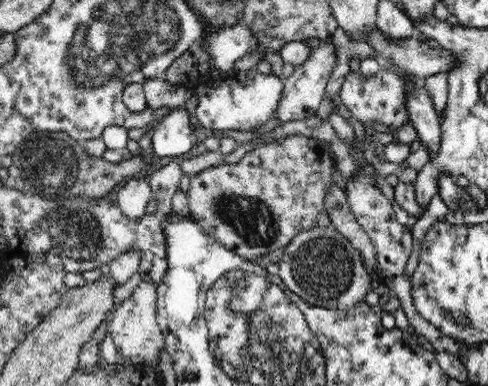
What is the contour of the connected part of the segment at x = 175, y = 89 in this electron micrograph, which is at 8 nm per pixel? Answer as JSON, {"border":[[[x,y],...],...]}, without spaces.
{"border":[[[160,77],[144,81],[143,91],[149,106],[153,109],[162,108],[162,106],[178,107],[184,105],[192,93],[188,89],[180,85],[170,84]]]}

